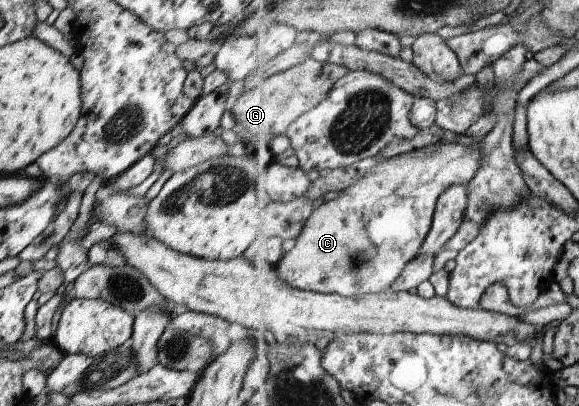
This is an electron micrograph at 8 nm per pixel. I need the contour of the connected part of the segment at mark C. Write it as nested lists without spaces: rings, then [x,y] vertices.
[[[439,140],[384,159],[376,168],[339,193],[337,198],[322,202],[314,209],[294,250],[287,247],[283,259],[277,264],[277,280],[303,291],[336,293],[350,298],[390,291],[408,264],[418,258],[419,250],[430,232],[440,196],[451,186],[468,185],[480,170],[482,156],[479,142],[477,146],[467,147],[456,142],[440,145]]]

